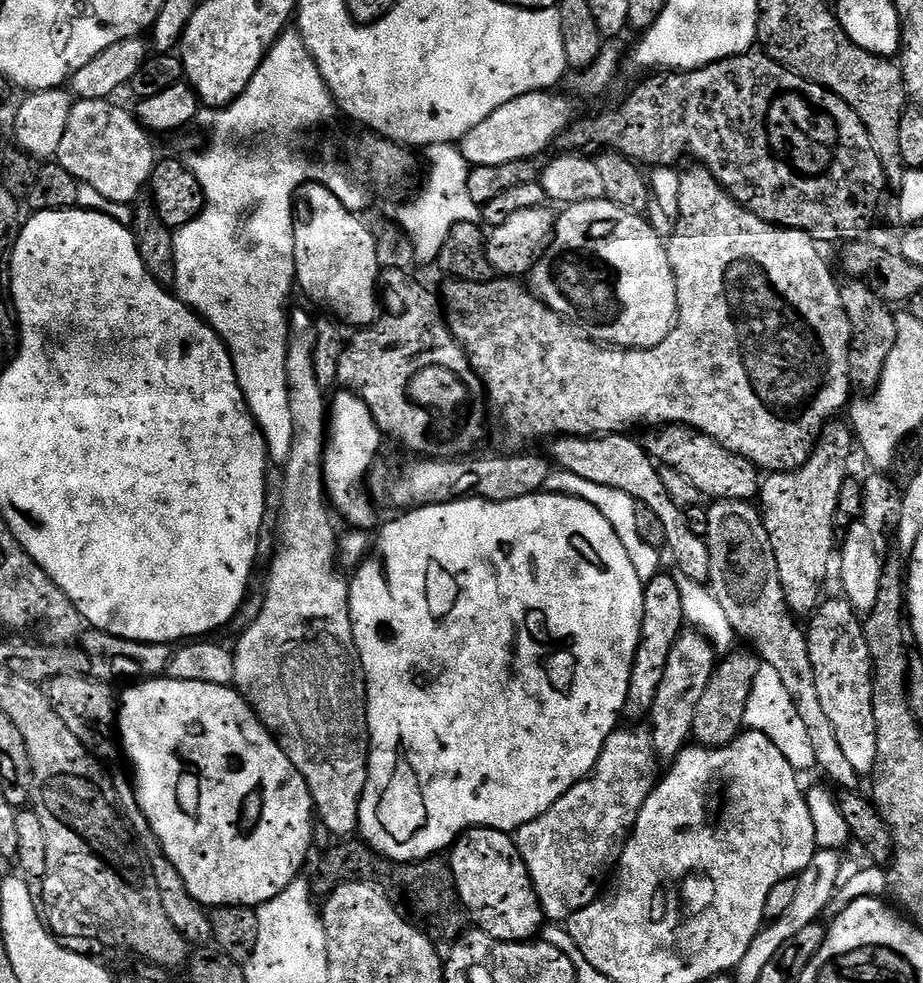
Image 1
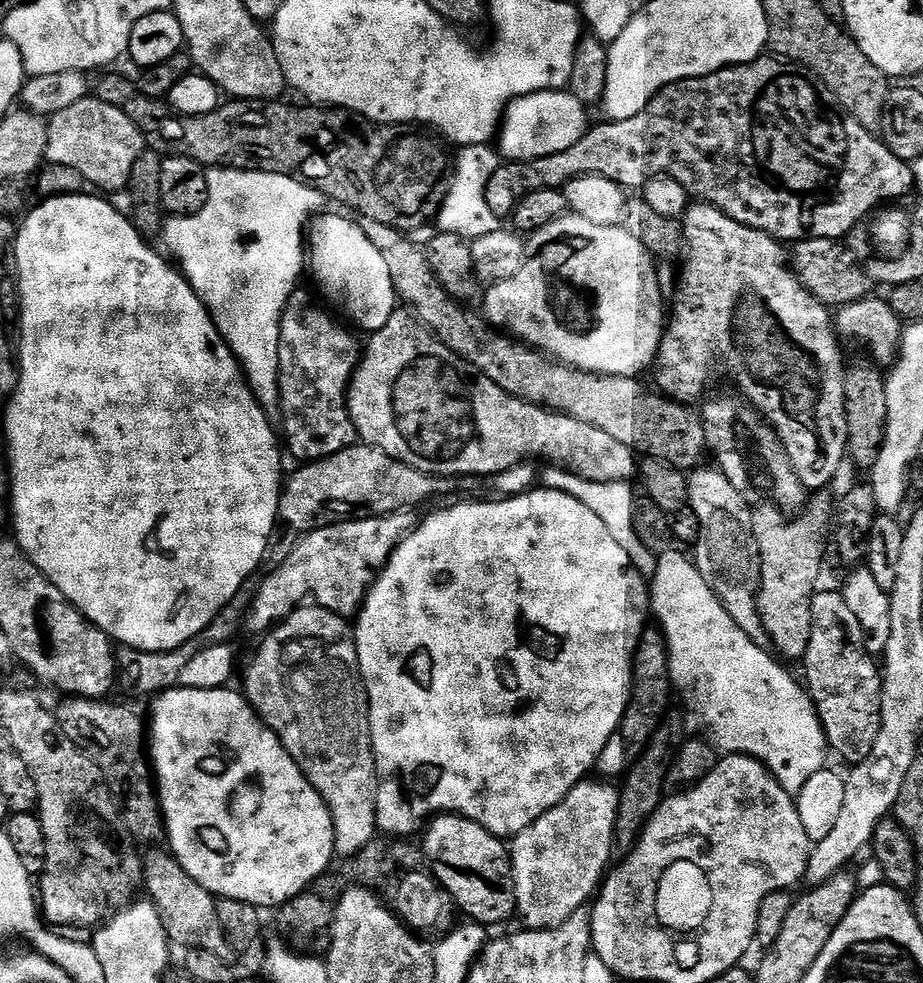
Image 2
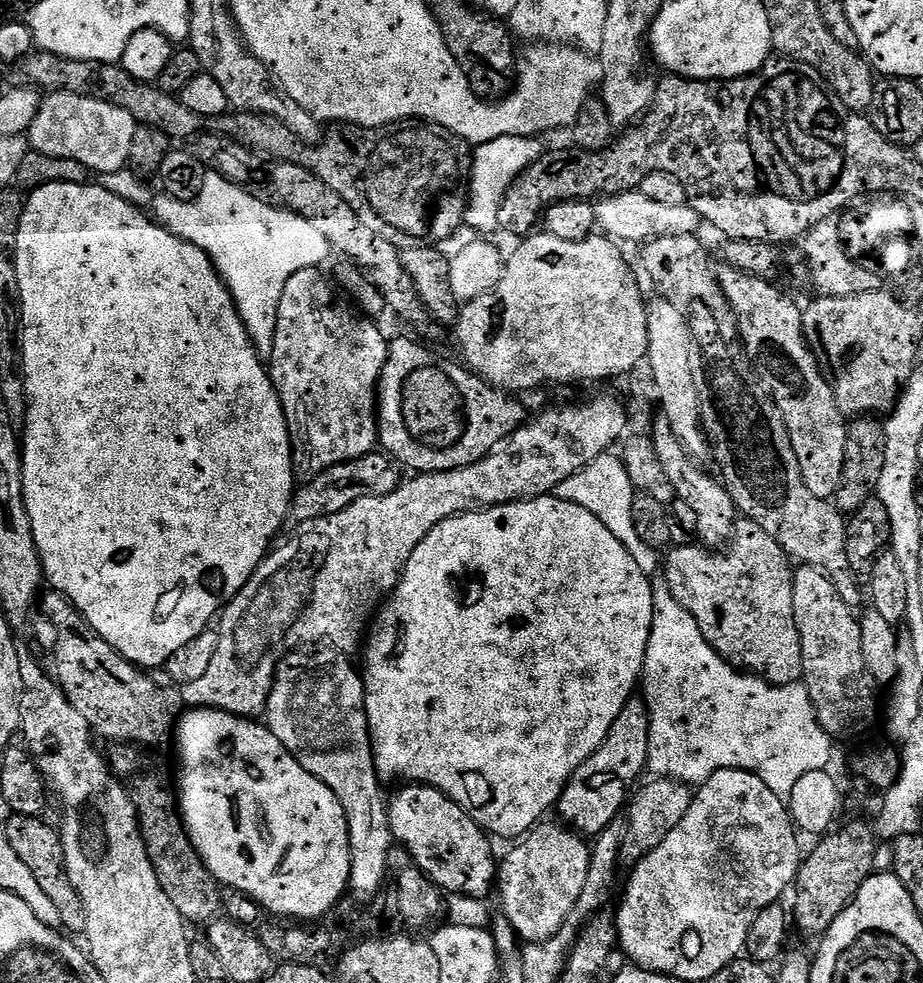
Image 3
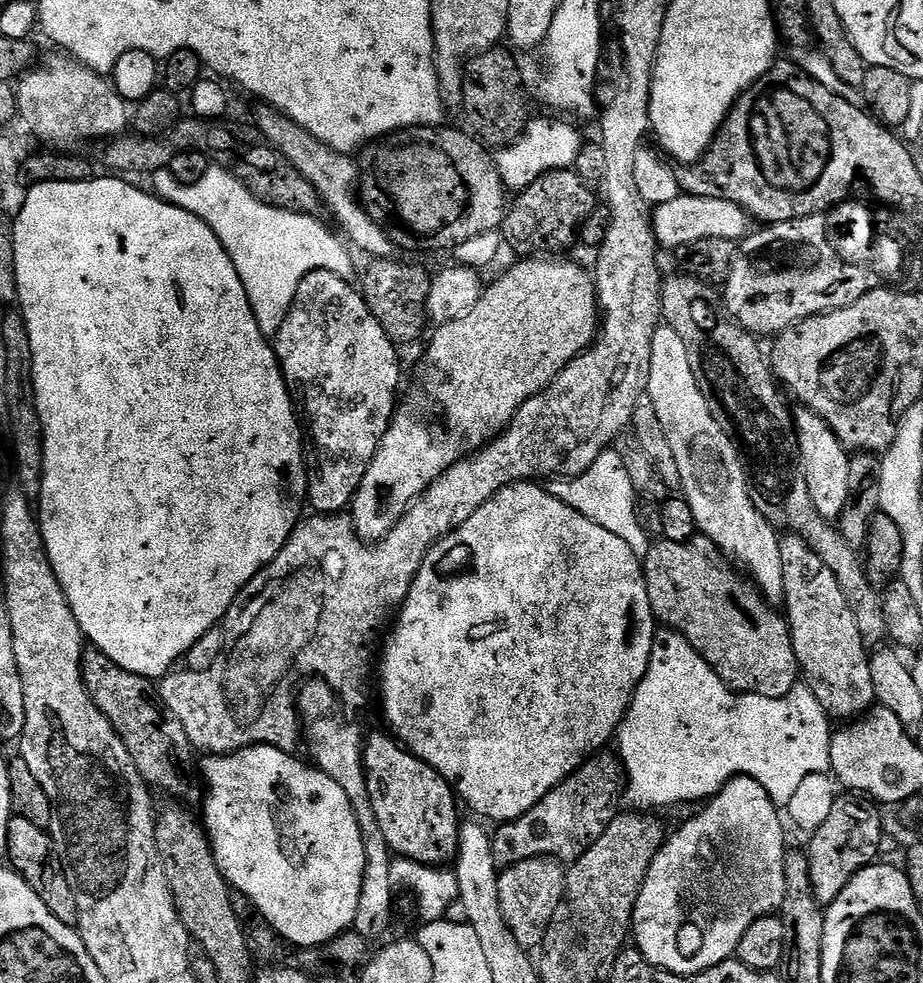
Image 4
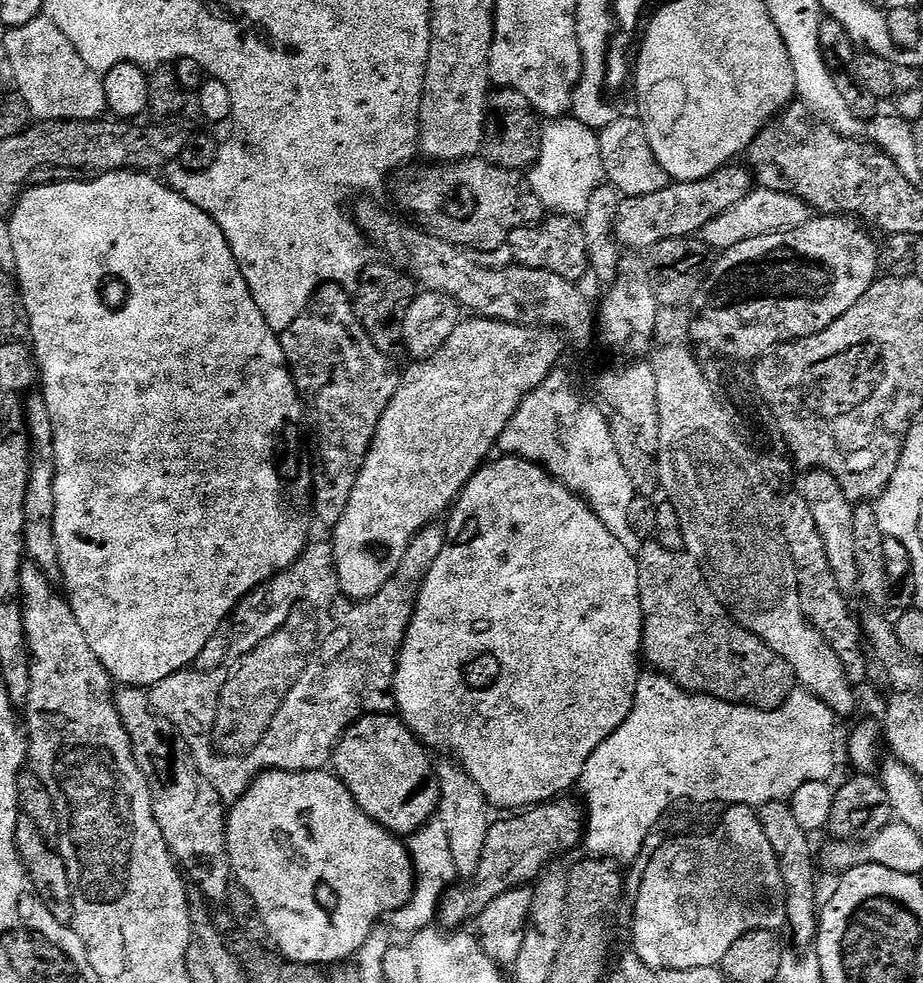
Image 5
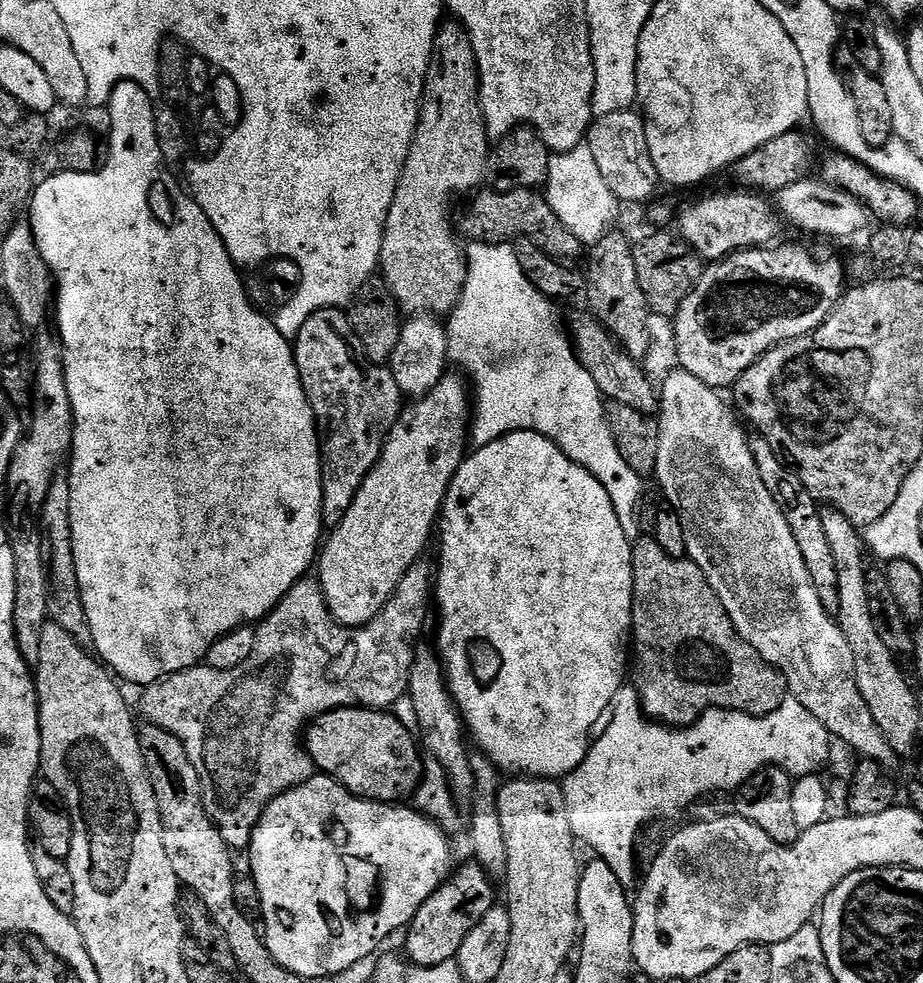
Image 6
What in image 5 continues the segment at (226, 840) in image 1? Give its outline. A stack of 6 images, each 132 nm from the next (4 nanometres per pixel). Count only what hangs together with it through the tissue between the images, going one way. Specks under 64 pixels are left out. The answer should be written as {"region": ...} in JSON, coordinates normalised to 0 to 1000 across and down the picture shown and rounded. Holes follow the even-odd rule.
{"region":[[[359,784],[282,786],[269,801],[265,810],[250,819],[245,830],[245,845],[247,872],[251,875],[251,890],[255,898],[262,900],[271,909],[271,914],[275,914],[281,939],[284,944],[286,940],[287,946],[295,951],[296,958],[300,960],[296,961],[311,977],[317,977],[324,981],[366,981],[380,978],[393,962],[393,958],[403,944],[411,941],[421,930],[440,922],[440,918],[444,918],[446,913],[449,888],[446,872],[442,870],[439,856],[426,850],[424,846],[400,832],[384,816],[379,804],[368,795],[367,789]]]}

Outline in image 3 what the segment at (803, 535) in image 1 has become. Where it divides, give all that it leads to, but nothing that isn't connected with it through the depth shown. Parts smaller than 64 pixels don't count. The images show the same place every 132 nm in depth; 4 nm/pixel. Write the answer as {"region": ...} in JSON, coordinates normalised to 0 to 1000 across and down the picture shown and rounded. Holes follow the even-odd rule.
{"region":[[[802,527],[783,560],[732,555],[724,564],[724,570],[722,566],[717,574],[717,588],[726,596],[726,604],[754,630],[765,653],[777,665],[794,680],[822,688],[834,696],[860,696],[870,689],[869,649],[860,633],[860,574],[850,554],[834,547],[821,531]]]}

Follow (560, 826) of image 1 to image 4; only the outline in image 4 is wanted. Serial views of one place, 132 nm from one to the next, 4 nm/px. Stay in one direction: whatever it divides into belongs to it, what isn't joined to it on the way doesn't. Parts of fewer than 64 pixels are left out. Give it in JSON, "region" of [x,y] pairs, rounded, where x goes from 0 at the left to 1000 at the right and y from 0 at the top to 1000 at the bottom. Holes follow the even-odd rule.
{"region":[[[592,871],[574,873],[570,877],[561,877],[542,887],[540,914],[544,918],[544,930],[548,934],[548,942],[553,942],[553,950],[557,950],[557,954],[561,954],[561,958],[568,964],[584,965],[586,958],[589,957],[589,951],[596,942],[596,934],[600,934],[600,926],[605,926],[605,918],[609,918],[611,913],[612,890],[612,880],[608,876]]]}

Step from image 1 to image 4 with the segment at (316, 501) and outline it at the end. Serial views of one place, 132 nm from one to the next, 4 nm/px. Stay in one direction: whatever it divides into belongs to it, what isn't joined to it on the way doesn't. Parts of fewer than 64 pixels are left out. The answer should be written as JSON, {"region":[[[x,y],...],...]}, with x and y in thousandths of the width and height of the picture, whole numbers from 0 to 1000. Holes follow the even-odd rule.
{"region":[[[335,691],[324,701],[321,719],[327,738],[327,757],[328,760],[334,760],[333,772],[354,789],[362,791],[362,796],[366,796],[371,804],[375,804],[375,812],[379,812],[384,832],[388,832],[388,840],[392,844],[392,857],[397,865],[397,885],[392,893],[392,909],[388,914],[384,944],[394,952],[406,954],[419,946],[420,939],[425,936],[427,904],[423,893],[423,881],[427,868],[420,862],[418,851],[414,849],[414,840],[410,840],[410,832],[405,832],[405,820],[401,820],[401,806],[397,800],[394,786],[395,750],[390,749],[389,743],[384,738],[373,737],[373,728],[368,725],[369,713],[364,703],[352,692]]]}

